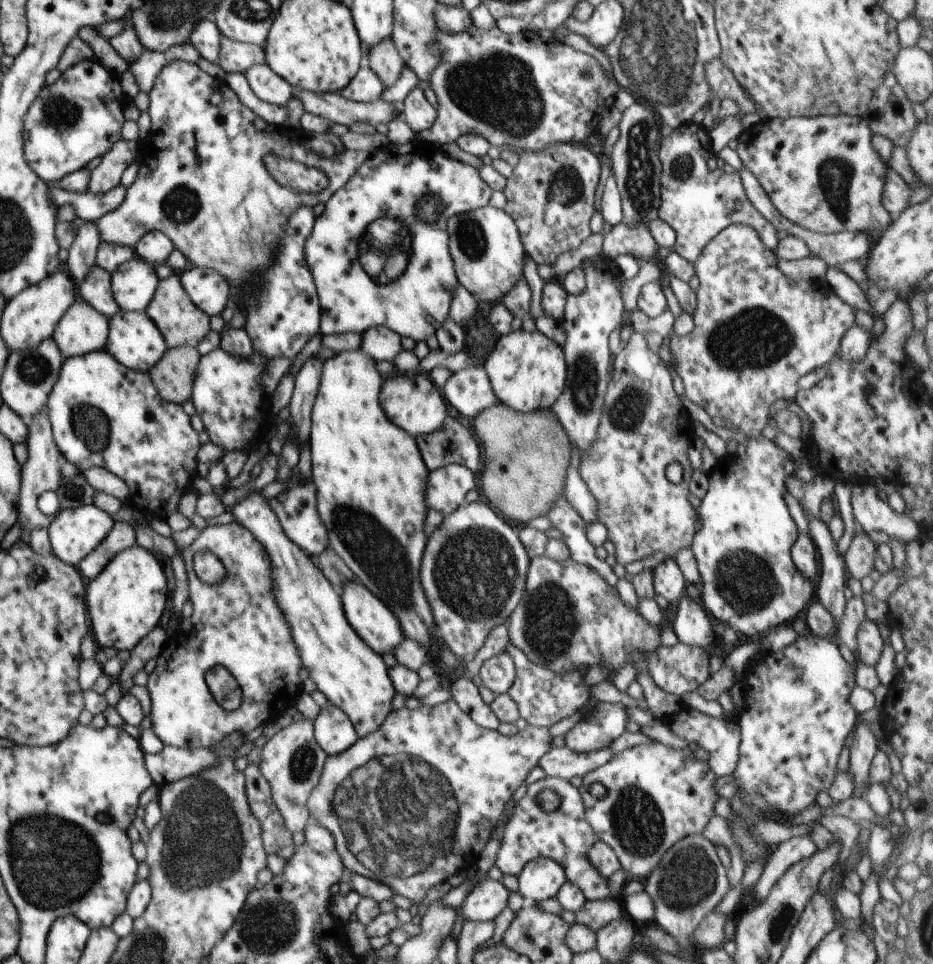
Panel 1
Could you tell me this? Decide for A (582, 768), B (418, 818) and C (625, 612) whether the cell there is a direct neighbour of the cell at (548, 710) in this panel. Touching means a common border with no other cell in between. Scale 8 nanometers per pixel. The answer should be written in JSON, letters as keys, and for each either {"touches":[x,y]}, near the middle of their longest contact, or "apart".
{"A":"apart","B":{"touches":[537,727]},"C":{"touches":[543,664]}}

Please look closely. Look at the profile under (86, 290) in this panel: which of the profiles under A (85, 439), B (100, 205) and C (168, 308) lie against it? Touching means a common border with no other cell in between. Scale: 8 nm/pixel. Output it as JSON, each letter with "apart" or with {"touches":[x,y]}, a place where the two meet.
{"A":"apart","B":"apart","C":"apart"}

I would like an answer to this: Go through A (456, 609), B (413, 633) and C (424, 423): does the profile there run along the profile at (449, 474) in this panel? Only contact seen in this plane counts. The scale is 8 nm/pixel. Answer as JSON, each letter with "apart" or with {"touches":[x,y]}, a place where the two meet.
{"A":{"touches":[455,509]},"B":{"touches":[424,491]},"C":"apart"}

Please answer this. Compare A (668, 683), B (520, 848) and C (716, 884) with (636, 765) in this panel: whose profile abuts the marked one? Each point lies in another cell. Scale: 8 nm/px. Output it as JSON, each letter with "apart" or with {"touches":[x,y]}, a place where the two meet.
{"A":"apart","B":{"touches":[585,816]},"C":{"touches":[669,849]}}

